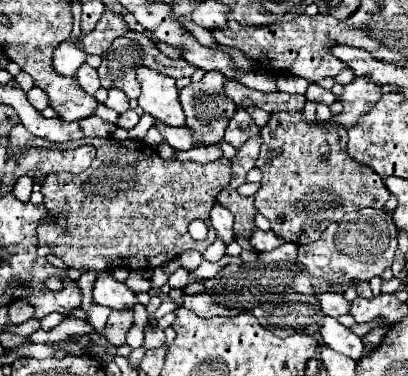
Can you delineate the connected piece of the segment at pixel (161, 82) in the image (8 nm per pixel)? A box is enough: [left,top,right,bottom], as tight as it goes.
[136,66,186,126]

